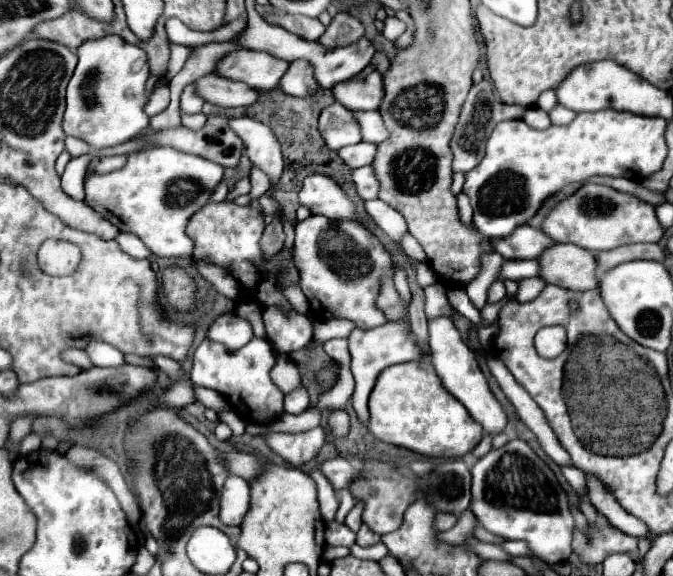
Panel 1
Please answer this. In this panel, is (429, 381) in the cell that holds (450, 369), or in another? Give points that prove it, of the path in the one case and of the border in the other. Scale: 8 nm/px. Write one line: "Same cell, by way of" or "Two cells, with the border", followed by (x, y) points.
Two cells, with the border (430, 360), (438, 377), (442, 380), (442, 385), (482, 425), (484, 435)

